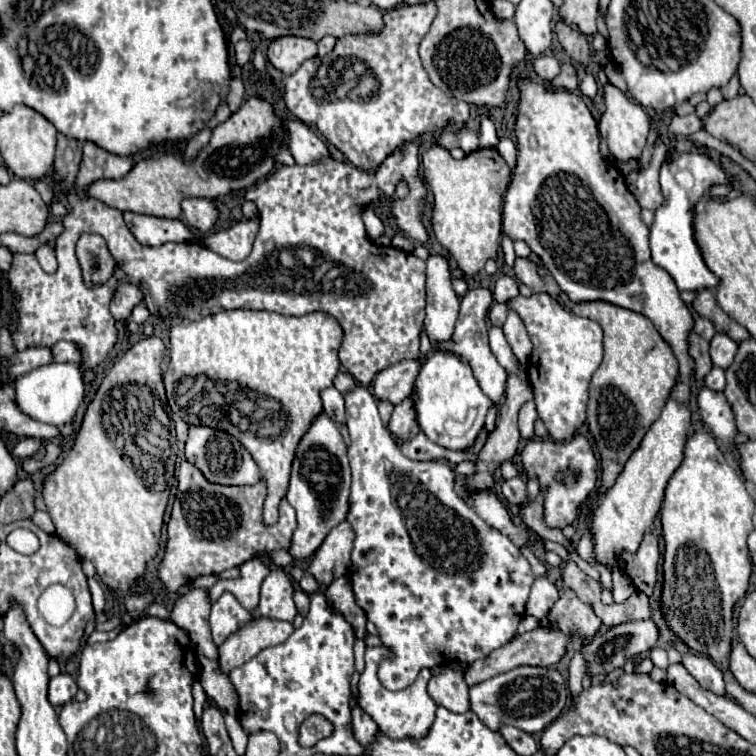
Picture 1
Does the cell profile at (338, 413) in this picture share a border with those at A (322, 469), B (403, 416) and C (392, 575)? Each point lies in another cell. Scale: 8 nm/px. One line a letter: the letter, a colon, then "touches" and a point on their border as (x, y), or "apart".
A: touches (331, 419)
B: apart
C: touches (344, 408)

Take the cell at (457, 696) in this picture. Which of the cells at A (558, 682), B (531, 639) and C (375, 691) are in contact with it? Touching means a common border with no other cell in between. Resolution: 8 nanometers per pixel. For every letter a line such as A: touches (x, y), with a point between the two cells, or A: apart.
A: touches (468, 697)
B: touches (464, 680)
C: touches (428, 693)

